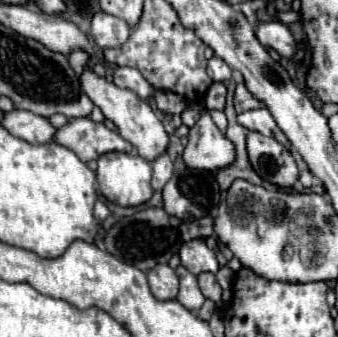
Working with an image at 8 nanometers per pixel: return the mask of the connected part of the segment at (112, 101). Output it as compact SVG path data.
M84 68L80 74L80 84L82 90L86 92L86 96L102 110L102 114L116 124L118 134L128 140L136 152L146 158L146 160L154 160L158 154L162 154L168 148L168 134L160 122L160 118L154 114L154 110L150 108L148 102L144 102L142 98L138 98L132 90L126 88L118 88L114 82L98 76L96 72L92 72L90 68Z

